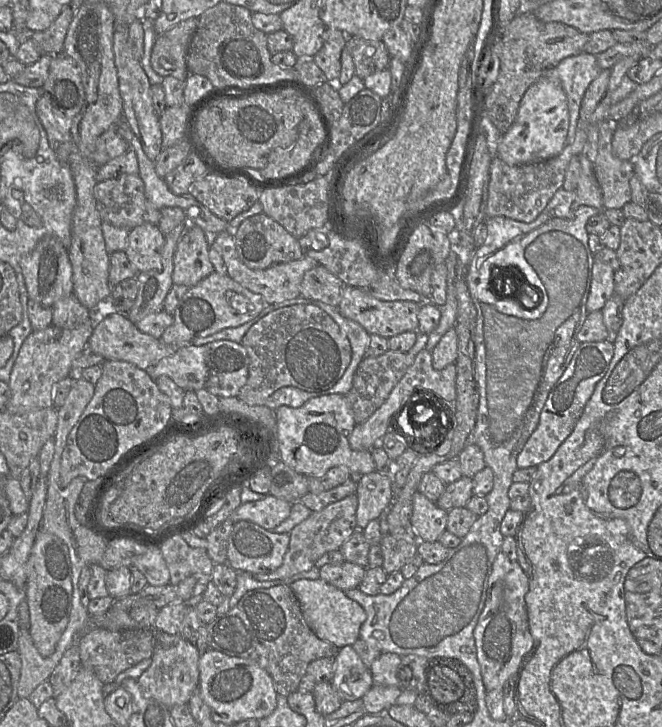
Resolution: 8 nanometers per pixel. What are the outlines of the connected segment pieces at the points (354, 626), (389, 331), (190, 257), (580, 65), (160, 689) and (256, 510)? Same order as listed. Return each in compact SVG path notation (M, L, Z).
M320 578L296 580L290 588L299 602L306 624L319 639L330 642L340 649L353 645L359 638L360 628L366 619L366 612L360 604L348 598L344 591Z
M345 286L337 307L340 314L360 324L370 335L391 338L407 331L417 331L420 304L413 301L383 301L361 288Z
M190 224L174 253L174 285L192 287L215 271L209 259L210 247L211 236L199 226Z
M586 52L567 57L549 70L560 81L567 96L570 120L566 145L574 141L584 93L602 70L597 64L596 55Z
M181 639L176 645L162 647L156 644L151 656L151 665L137 678L137 682L145 694L167 708L188 704L191 696L198 690L198 661L201 651L191 642Z
M267 494L263 499L241 503L227 519L233 523L250 521L270 531L290 514L292 503Z

